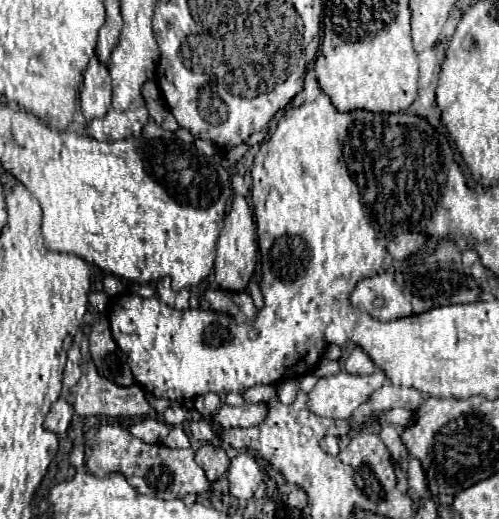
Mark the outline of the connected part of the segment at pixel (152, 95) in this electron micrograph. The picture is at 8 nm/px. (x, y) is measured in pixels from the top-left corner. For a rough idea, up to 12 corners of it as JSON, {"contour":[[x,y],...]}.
{"contour":[[158,84],[142,86],[150,118],[162,124],[168,110]]}

